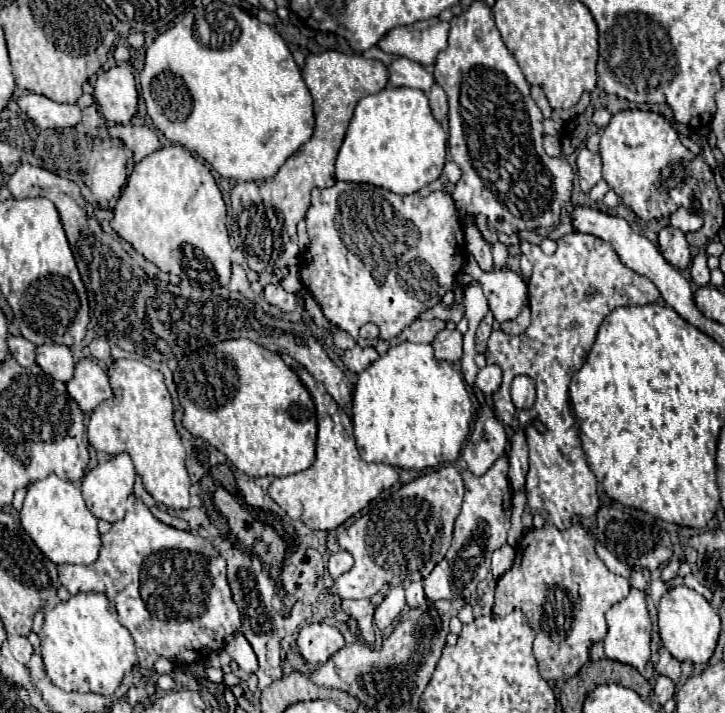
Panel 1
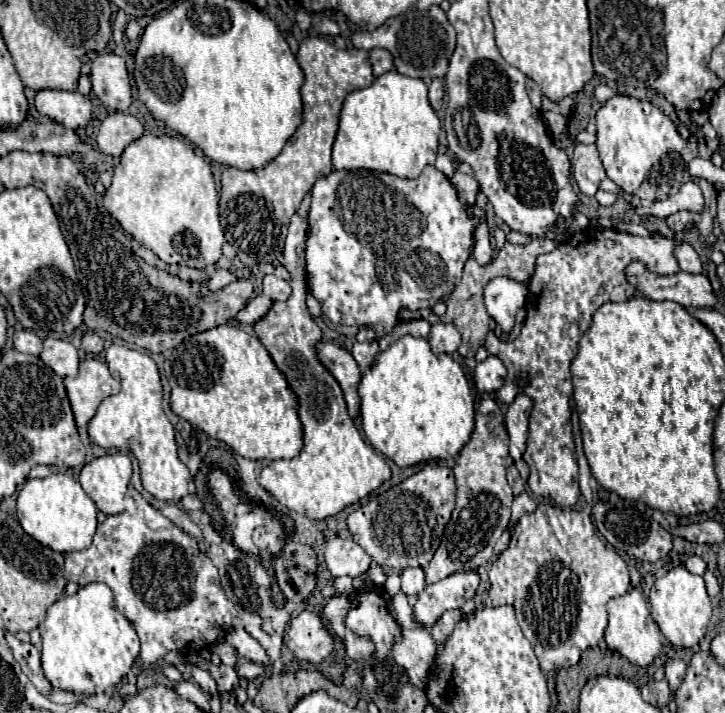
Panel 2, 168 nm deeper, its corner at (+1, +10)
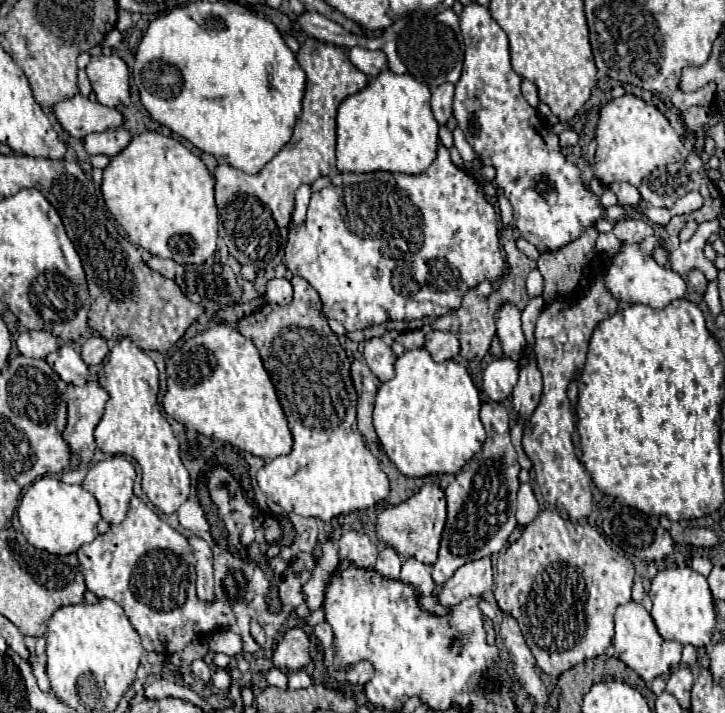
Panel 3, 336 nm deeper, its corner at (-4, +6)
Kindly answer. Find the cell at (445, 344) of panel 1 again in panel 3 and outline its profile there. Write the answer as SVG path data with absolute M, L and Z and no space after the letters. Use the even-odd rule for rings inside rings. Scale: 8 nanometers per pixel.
M435 330L435 332L425 334L423 348L431 354L431 358L435 362L445 362L445 360L451 360L459 354L459 340L451 332Z

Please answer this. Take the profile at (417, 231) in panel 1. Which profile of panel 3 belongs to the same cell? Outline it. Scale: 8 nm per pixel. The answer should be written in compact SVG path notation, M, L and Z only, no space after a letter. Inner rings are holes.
M439 142L437 158L433 164L417 174L403 176L403 182L397 184L391 172L373 172L373 174L339 174L331 184L319 192L313 192L307 218L301 224L289 226L289 240L285 248L283 264L295 274L305 278L321 296L323 312L327 318L341 322L347 332L365 330L387 320L413 320L413 318L439 318L461 306L461 300L467 290L475 288L479 282L495 282L505 274L505 262L499 252L499 230L497 230L497 212L493 204L487 202L483 188L473 178L471 172L457 168L447 148ZM351 182L365 182L369 190L375 190L375 226L367 226L363 236L349 232L341 216L343 190Z

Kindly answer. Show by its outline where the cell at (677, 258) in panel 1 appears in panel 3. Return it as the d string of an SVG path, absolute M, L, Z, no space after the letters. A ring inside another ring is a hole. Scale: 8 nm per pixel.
M691 270L687 278L689 278L689 286L691 286L697 294L705 294L705 290L707 290L707 278L705 278L699 270Z

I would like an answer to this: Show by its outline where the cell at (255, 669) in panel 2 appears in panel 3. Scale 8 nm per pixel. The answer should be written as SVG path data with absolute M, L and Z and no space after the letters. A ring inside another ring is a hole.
M271 668L271 670L267 672L267 682L269 682L271 686L277 686L277 688L285 690L285 688L287 688L287 674L281 672L281 670L277 670L277 668Z

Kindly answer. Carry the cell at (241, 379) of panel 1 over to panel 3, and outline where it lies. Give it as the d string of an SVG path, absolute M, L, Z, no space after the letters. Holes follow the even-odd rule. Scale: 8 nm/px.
M217 324L203 334L185 340L183 346L167 360L167 392L163 396L163 408L167 408L165 412L185 428L229 442L231 446L259 458L277 458L289 454L293 448L293 436L289 434L285 412L277 402L277 394L269 382L269 374L265 374L257 348L239 330L231 330L227 324Z

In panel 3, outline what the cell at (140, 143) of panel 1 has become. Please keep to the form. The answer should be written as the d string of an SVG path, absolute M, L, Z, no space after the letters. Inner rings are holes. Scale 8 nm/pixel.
M121 126L121 128L113 128L113 130L105 130L105 132L93 132L87 134L83 138L83 148L89 156L93 154L105 154L109 158L117 156L131 140L131 134Z

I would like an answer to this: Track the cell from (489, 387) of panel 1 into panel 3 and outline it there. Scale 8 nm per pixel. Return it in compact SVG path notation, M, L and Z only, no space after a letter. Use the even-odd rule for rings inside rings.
M511 358L493 360L483 370L483 392L495 402L503 402L511 396L517 384L517 376L519 376L517 362L513 362Z

